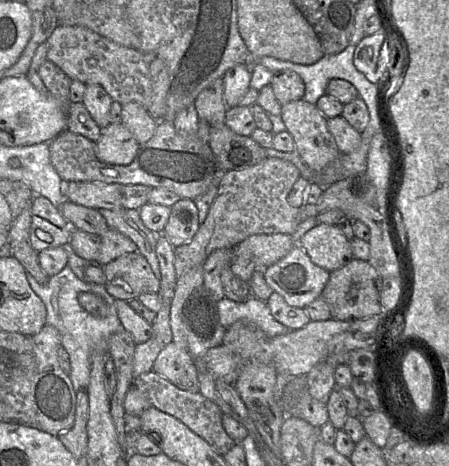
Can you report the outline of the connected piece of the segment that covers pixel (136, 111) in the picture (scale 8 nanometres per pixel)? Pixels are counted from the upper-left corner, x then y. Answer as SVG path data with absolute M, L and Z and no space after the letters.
M137 102L122 105L121 121L139 144L143 144L154 135L157 122L146 108Z

